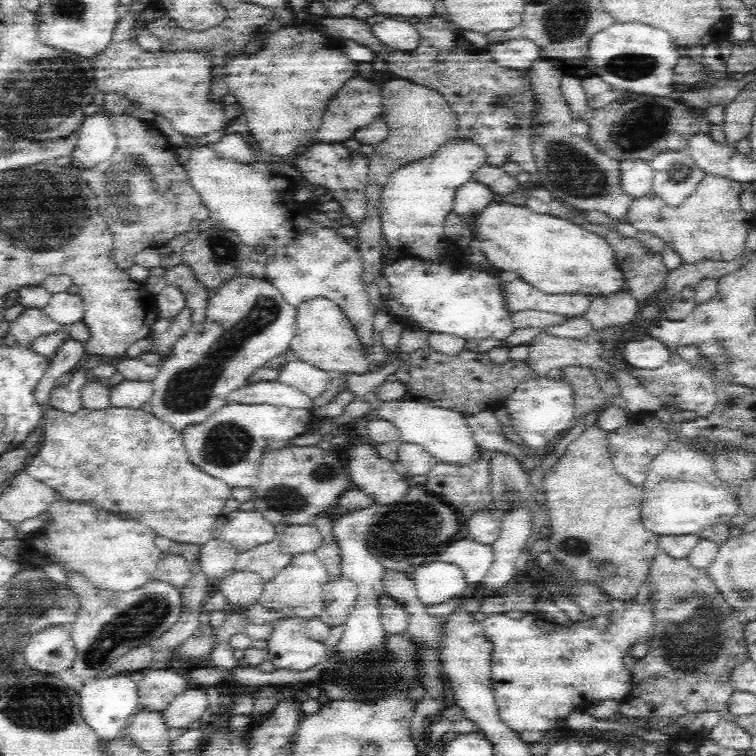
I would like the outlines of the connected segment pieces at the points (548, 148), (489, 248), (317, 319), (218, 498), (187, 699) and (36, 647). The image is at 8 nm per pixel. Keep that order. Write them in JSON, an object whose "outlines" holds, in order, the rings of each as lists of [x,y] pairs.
{"outlines":[[[[542,53],[536,54],[526,72],[532,88],[539,93],[539,100],[543,101],[546,119],[546,131],[535,144],[537,169],[541,172],[538,182],[554,198],[564,200],[568,207],[578,208],[581,213],[599,210],[608,214],[612,223],[625,221],[633,198],[620,191],[618,160],[613,155],[596,151],[592,143],[588,143],[586,128],[590,115],[581,121],[570,119],[568,107],[562,99],[560,90],[562,72],[563,70],[556,70],[556,64]]],[[[504,202],[490,203],[473,220],[477,221],[478,246],[490,260],[489,266],[515,272],[544,294],[581,294],[598,299],[629,291],[628,276],[608,238],[584,228],[578,221]]],[[[324,297],[305,301],[297,307],[295,335],[290,342],[289,354],[331,375],[369,373],[371,363],[358,348],[358,339],[349,319],[332,300]]],[[[48,406],[43,411],[44,430],[41,439],[42,446],[32,460],[25,466],[25,471],[32,478],[39,480],[46,486],[52,487],[57,492],[58,498],[62,498],[70,503],[82,503],[90,507],[96,507],[102,511],[112,512],[114,514],[126,514],[130,519],[144,524],[146,528],[154,531],[154,534],[164,536],[184,544],[206,544],[212,539],[212,531],[216,520],[223,514],[222,508],[226,500],[231,498],[231,488],[224,484],[224,481],[210,476],[204,472],[199,465],[196,465],[187,453],[186,444],[184,444],[183,433],[176,432],[175,428],[168,422],[162,420],[152,412],[144,412],[140,409],[108,407],[102,411],[92,411],[87,408],[80,408],[76,412],[64,412],[59,408]]],[[[186,689],[168,705],[166,710],[160,713],[164,725],[168,729],[193,727],[193,722],[200,719],[209,706],[206,696],[203,690]]],[[[60,626],[41,630],[31,635],[23,652],[30,668],[56,676],[58,672],[68,670],[72,666],[74,647],[71,633]]]]}

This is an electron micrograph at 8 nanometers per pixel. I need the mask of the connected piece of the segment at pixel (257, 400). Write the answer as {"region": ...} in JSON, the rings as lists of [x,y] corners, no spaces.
{"region":[[[258,382],[248,388],[240,388],[240,391],[228,399],[232,402],[244,404],[274,404],[284,405],[288,408],[310,408],[312,398],[296,388],[287,386],[282,382]]]}

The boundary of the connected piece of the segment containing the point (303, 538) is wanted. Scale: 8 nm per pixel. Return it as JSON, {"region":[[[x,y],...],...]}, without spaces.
{"region":[[[312,524],[287,526],[279,539],[282,551],[293,557],[295,554],[315,552],[322,544],[322,535]]]}

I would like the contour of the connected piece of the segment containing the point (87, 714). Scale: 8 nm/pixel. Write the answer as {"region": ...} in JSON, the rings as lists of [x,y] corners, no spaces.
{"region":[[[108,673],[86,682],[79,693],[79,711],[87,726],[93,729],[95,734],[107,743],[120,733],[128,720],[137,712],[137,683],[130,679],[129,674],[122,676],[110,676]]]}

